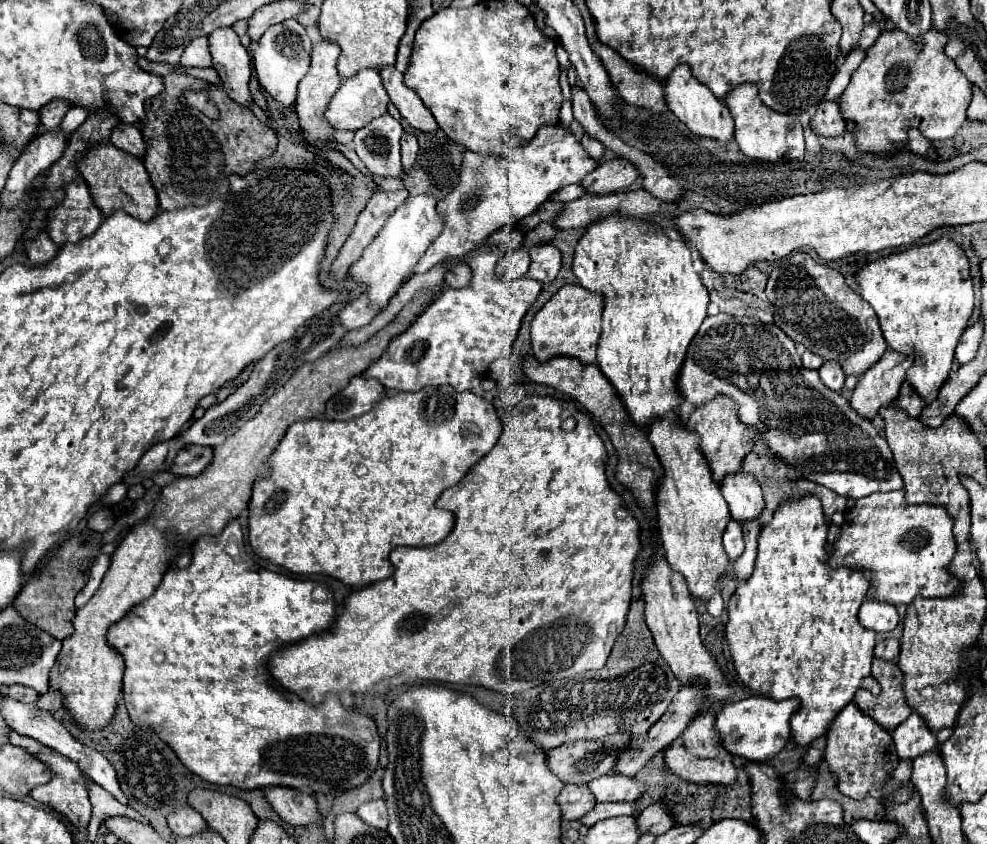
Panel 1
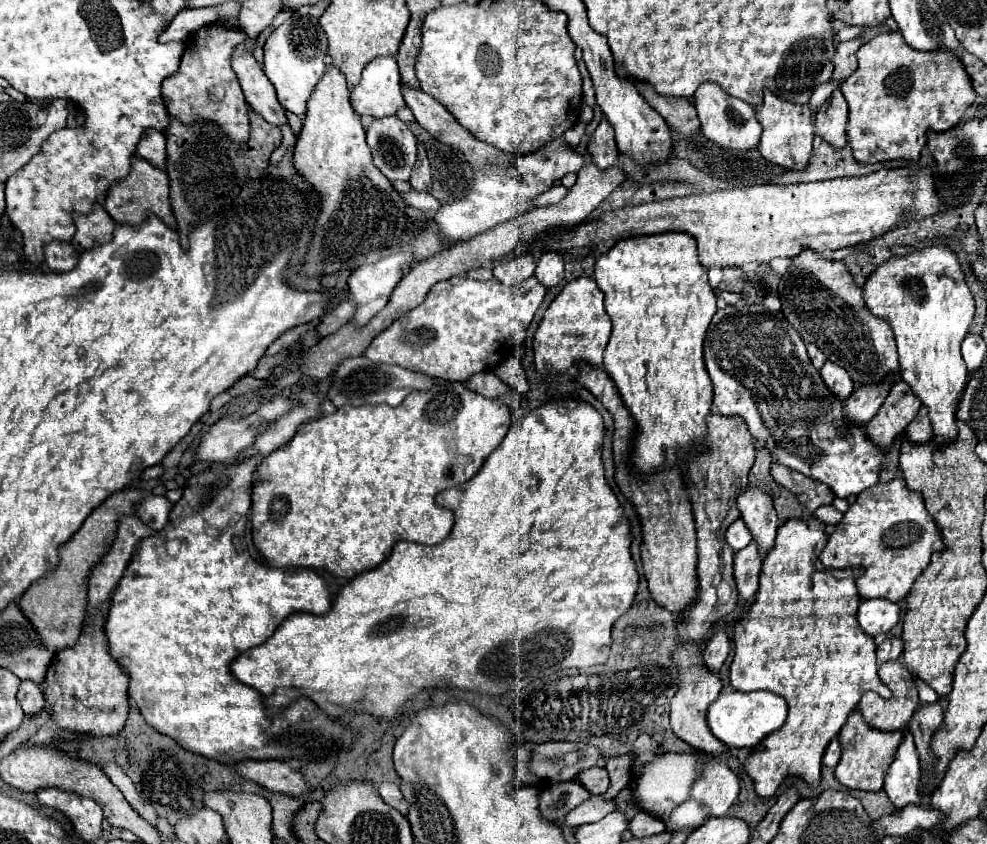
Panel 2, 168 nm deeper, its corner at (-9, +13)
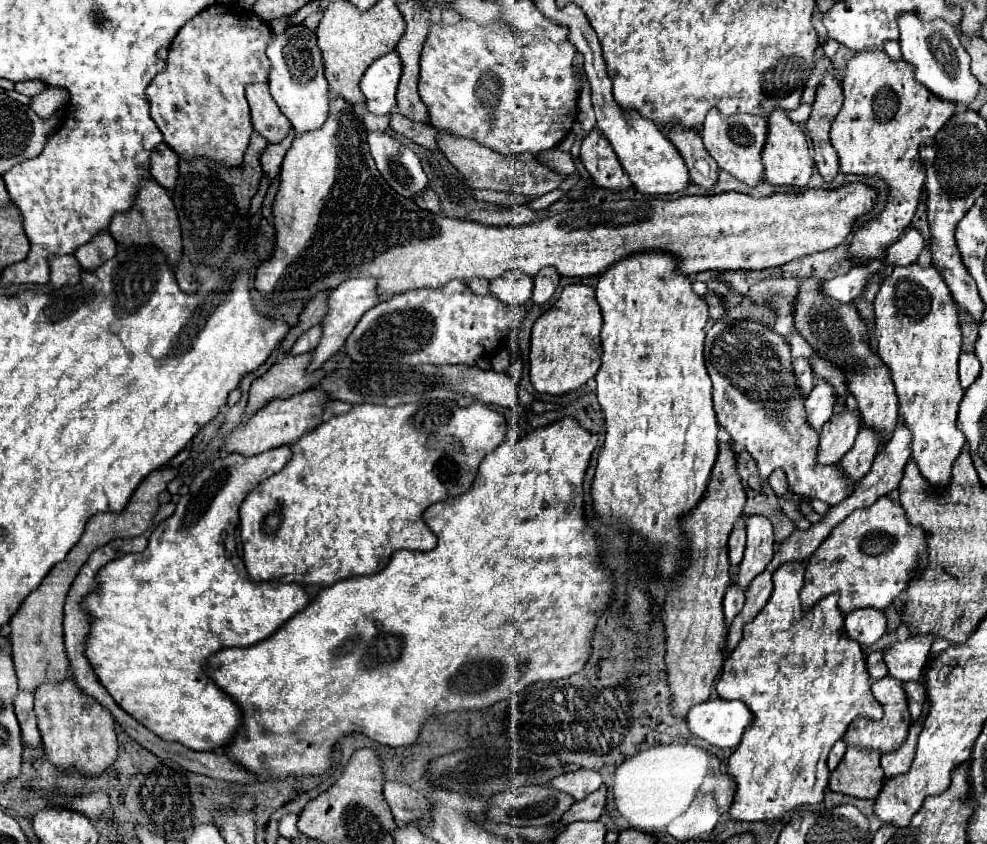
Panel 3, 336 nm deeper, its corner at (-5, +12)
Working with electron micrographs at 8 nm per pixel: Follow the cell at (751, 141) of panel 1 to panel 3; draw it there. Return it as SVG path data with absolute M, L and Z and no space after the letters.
M775 110L767 120L769 120L769 134L763 150L765 180L773 186L805 188L813 174L813 158L809 156L809 144L803 130L787 118L785 110Z

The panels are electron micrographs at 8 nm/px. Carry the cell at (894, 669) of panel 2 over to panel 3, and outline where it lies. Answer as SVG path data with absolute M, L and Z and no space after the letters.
M885 676L885 678L875 680L871 684L871 692L873 692L875 700L883 706L885 716L879 722L867 720L867 718L855 718L853 724L849 726L847 734L845 734L847 746L857 746L865 752L879 752L879 754L895 752L905 742L909 726L911 726L911 716L909 716L909 710L907 710L907 696L905 696L905 690L903 690L903 682L897 680L897 678Z

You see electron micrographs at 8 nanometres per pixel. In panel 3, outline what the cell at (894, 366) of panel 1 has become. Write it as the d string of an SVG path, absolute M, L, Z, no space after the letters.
M843 410L839 416L833 416L825 422L819 434L819 450L817 462L819 464L839 464L841 458L851 450L855 436L859 434L859 414L851 410Z

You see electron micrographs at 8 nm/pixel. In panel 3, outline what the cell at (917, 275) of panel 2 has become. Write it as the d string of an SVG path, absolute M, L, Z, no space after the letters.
M921 264L899 266L889 278L881 282L881 290L873 300L875 310L875 340L877 354L883 364L891 370L891 380L899 398L899 414L903 424L911 430L911 460L931 486L945 488L951 484L951 468L965 446L963 432L957 428L957 410L963 398L963 390L957 378L957 362L961 354L961 330L957 304L951 298L943 276L933 266L923 268Z

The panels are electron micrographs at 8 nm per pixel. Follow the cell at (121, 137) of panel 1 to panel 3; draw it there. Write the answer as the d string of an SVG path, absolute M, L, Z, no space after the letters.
M161 144L151 156L151 178L155 178L155 182L159 182L163 188L173 190L177 174L179 174L177 154L167 144Z

